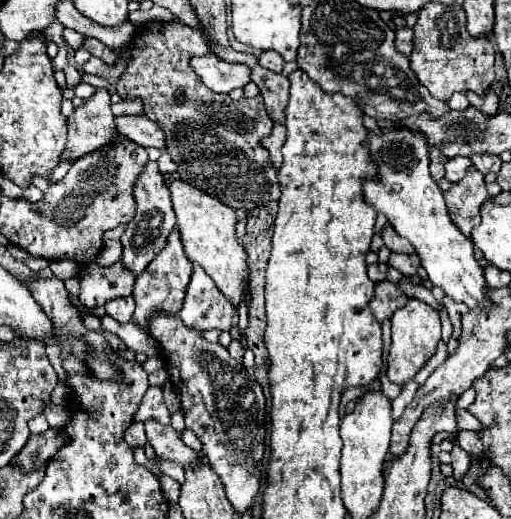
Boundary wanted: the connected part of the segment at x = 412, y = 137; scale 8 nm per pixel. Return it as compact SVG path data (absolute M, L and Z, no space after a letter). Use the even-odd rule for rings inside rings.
M397 129L383 135L369 133L367 147L379 165L379 179L365 181L365 201L371 201L377 211L385 213L395 231L413 243L433 285L439 285L445 295L449 295L453 301L465 303L469 309L489 307L483 269L473 257L473 241L459 233L449 219L443 191L429 175L429 145L425 135L421 131L407 129Z

